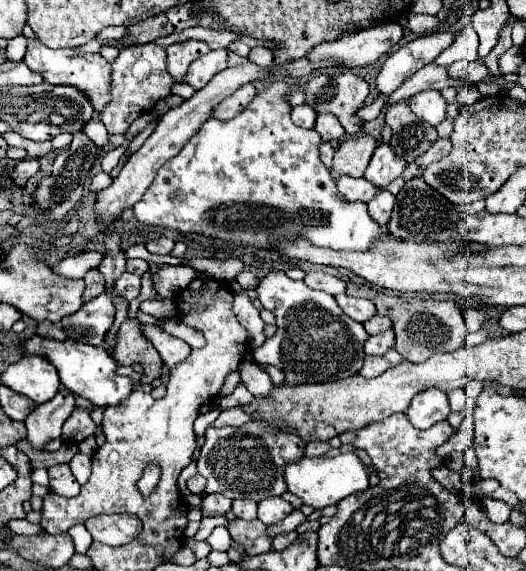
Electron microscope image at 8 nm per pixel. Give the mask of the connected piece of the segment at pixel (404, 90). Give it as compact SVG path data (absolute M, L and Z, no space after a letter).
M428 63L426 67L422 67L420 71L416 71L410 79L406 79L386 101L386 105L396 105L400 101L410 101L412 95L426 91L426 89L444 89L444 87L462 87L466 85L466 81L462 79L448 79L446 75L446 67L438 67L434 63Z

